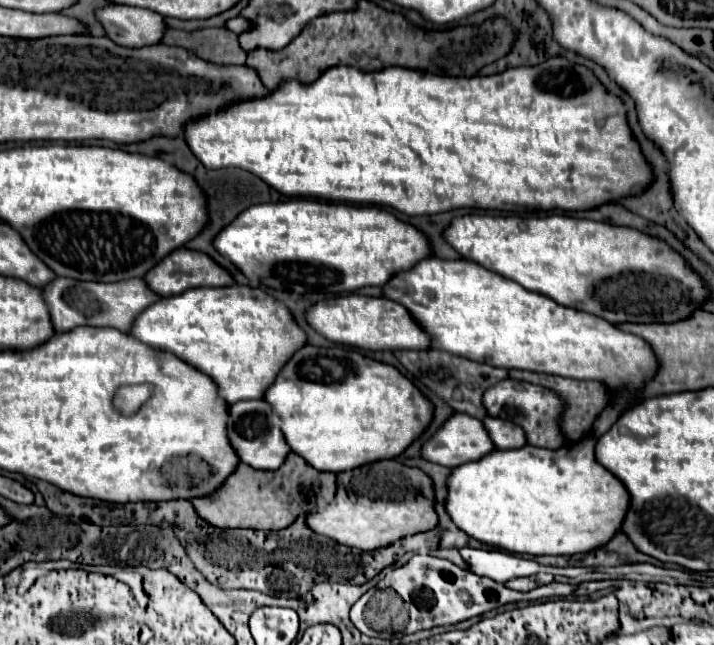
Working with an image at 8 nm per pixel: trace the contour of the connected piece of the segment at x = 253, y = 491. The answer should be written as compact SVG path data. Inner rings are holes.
M289 453L285 463L277 471L257 471L243 463L237 465L237 469L223 481L219 489L205 497L193 497L189 503L193 505L195 513L201 515L207 523L215 527L251 527L251 529L283 529L295 521L299 513L311 513L317 509L317 489L323 487L325 491L331 489L335 493L335 473L321 473L315 467L311 467L303 457Z

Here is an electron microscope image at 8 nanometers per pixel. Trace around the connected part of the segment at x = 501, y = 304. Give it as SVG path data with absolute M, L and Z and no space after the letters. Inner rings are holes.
M421 259L411 269L395 273L385 285L381 285L381 291L383 297L403 305L411 313L413 321L429 335L431 349L449 351L465 359L503 369L529 369L573 379L603 379L611 391L623 387L637 391L643 385L643 379L649 379L657 371L657 359L651 347L647 347L637 335L623 333L605 319L595 319L595 315L563 307L545 295L523 291L519 283L509 283L501 275L487 271L477 263L467 263L465 259Z

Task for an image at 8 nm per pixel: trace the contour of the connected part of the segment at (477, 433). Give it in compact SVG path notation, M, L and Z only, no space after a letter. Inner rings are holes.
M453 413L421 447L421 457L445 465L449 469L481 459L481 455L487 455L487 451L493 451L493 443L483 427L481 421L475 417Z

